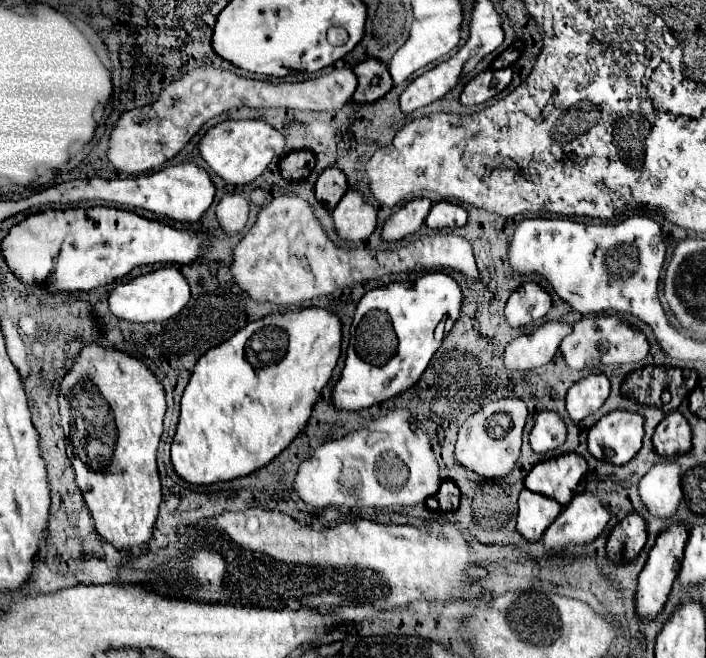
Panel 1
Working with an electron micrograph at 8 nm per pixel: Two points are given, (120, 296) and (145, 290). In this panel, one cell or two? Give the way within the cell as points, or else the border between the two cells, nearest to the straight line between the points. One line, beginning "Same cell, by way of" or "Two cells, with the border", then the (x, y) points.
Same cell, by way of (132, 291)

